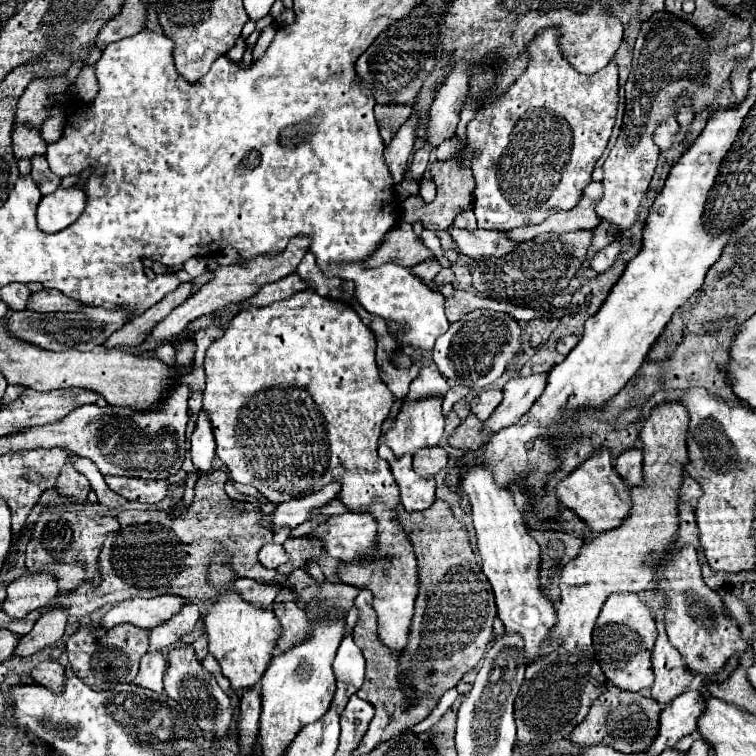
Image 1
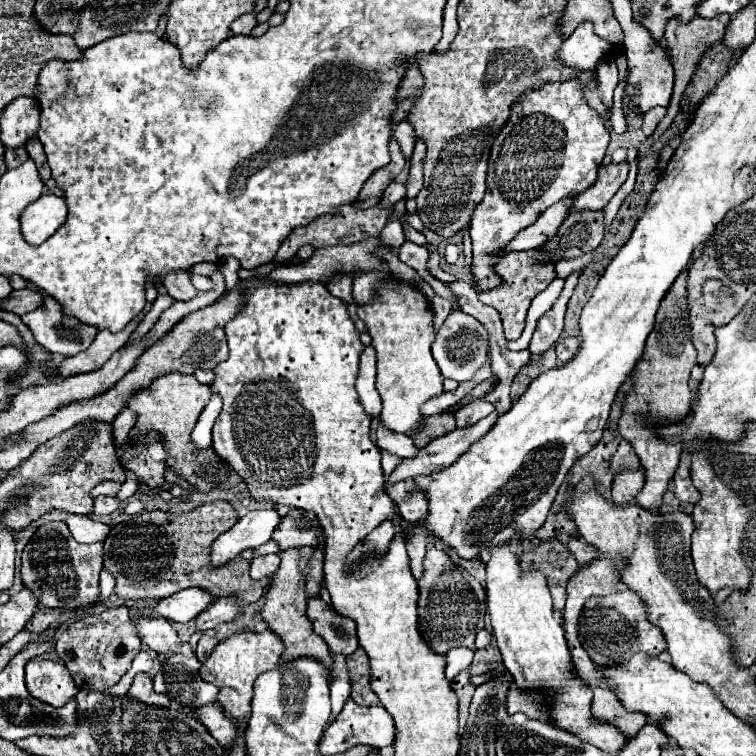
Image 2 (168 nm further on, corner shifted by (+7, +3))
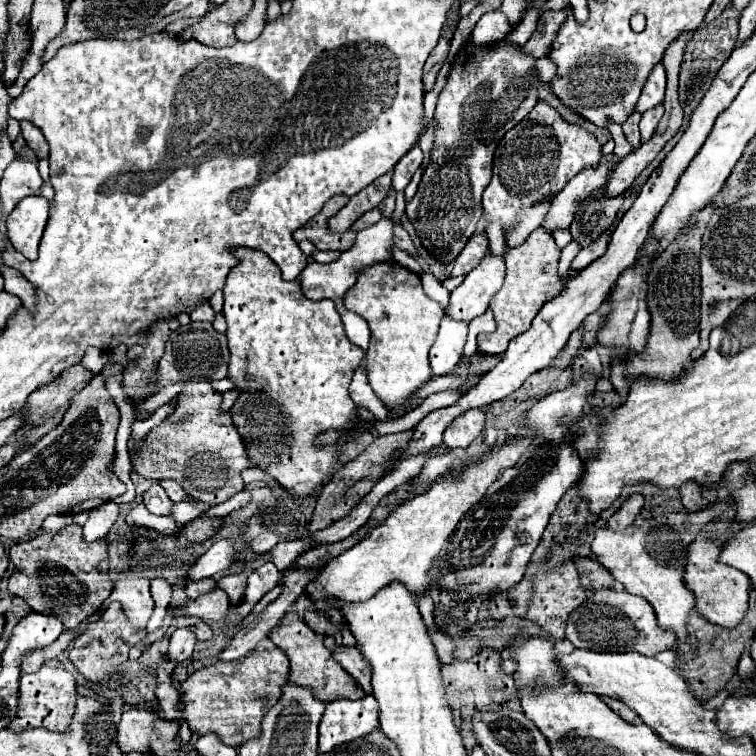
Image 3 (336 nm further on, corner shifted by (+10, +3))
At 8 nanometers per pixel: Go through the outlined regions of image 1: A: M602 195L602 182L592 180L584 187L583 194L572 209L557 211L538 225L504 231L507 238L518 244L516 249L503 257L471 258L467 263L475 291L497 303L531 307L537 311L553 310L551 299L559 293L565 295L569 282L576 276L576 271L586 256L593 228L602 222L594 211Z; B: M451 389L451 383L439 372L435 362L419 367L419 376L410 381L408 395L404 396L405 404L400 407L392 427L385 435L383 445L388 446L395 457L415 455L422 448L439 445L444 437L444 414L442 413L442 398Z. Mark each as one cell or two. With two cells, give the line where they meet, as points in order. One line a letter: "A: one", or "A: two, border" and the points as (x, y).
A: two, border (591, 230), (579, 229), (557, 233), (551, 231), (518, 244)
B: two, border (441, 398), (428, 397), (412, 404), (404, 404)

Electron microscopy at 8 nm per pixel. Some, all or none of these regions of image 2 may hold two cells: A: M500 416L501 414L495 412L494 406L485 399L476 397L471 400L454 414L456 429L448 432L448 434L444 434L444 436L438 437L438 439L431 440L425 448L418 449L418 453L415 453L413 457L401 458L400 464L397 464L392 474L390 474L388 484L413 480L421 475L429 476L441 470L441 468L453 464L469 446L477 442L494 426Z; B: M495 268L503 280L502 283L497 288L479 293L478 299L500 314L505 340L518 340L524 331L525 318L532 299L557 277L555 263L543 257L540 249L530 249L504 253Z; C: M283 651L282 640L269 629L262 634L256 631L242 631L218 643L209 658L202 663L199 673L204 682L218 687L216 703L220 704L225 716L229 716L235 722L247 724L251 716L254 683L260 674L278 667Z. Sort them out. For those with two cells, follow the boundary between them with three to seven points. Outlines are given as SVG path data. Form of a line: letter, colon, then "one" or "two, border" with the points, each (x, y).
A: two, border (494, 411), (491, 411), (470, 426), (456, 429)
B: one
C: one

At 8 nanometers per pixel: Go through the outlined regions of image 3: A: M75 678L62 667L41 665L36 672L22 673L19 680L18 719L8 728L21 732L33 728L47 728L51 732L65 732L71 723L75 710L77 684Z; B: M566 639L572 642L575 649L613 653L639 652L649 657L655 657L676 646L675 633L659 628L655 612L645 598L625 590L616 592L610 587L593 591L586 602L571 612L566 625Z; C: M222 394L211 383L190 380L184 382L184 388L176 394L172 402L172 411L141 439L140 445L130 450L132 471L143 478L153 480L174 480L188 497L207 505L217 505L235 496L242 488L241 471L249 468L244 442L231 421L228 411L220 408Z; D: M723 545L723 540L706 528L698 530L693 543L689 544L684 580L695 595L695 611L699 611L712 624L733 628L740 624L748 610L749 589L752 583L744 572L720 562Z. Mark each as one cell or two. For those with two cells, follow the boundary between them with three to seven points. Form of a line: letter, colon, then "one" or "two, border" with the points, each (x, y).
A: one
B: one
C: one
D: one

